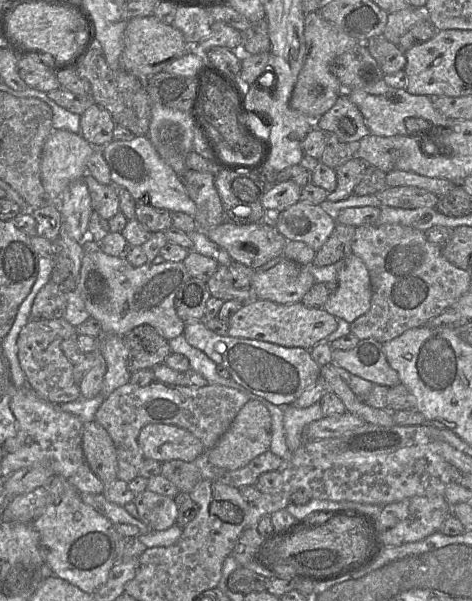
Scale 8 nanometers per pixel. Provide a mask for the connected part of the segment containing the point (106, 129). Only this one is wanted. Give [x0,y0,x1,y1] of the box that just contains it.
[80,104,114,149]

